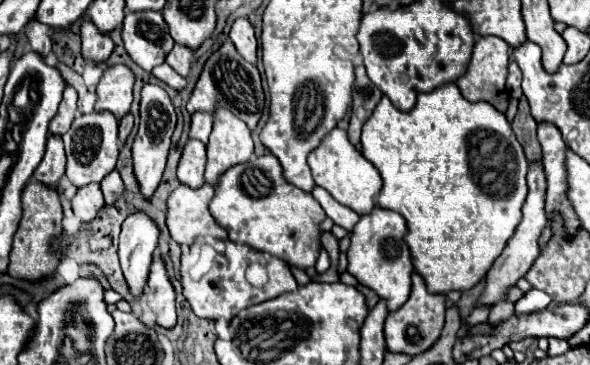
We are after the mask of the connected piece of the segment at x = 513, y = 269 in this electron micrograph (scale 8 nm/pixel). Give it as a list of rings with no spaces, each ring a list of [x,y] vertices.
[[[536,160],[536,164],[530,162],[528,168],[528,198],[526,204],[522,208],[522,222],[518,224],[512,240],[508,240],[504,252],[496,258],[496,264],[492,264],[492,268],[488,270],[488,282],[486,288],[482,292],[482,298],[478,304],[496,304],[500,300],[504,300],[506,288],[514,286],[534,264],[534,260],[540,256],[540,232],[544,232],[544,224],[548,224],[548,216],[546,216],[546,208],[544,208],[544,196],[546,196],[546,176],[544,176],[544,168],[542,168],[542,160]]]

